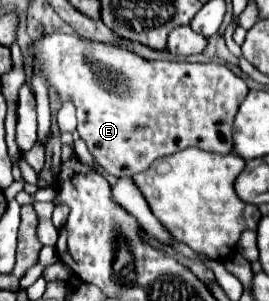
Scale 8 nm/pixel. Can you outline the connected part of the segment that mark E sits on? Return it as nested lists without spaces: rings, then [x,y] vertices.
[[[61,32],[45,34],[33,40],[29,54],[31,58],[39,58],[41,74],[47,80],[47,86],[57,90],[61,102],[71,100],[75,104],[79,136],[85,140],[97,164],[117,178],[143,172],[153,160],[185,150],[189,146],[197,146],[199,150],[217,154],[233,152],[233,118],[237,108],[245,100],[249,88],[227,66],[145,60],[123,48],[93,44],[79,36],[69,36]]]

